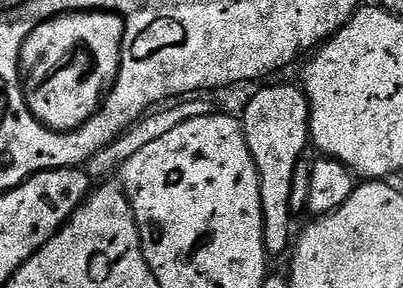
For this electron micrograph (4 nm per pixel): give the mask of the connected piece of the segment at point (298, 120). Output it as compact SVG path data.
M299 84L296 85L268 85L265 89L260 89L248 101L248 106L244 109L244 117L242 116L242 124L244 126L244 138L246 139L246 147L250 147L250 155L254 159L254 167L258 171L258 183L260 184L260 198L262 199L262 215L264 216L264 252L269 255L275 253L289 252L290 246L294 241L294 233L292 237L292 220L294 214L290 207L290 191L294 184L294 171L298 163L305 156L304 148L309 148L310 138L308 135L308 97L305 95L303 88Z

